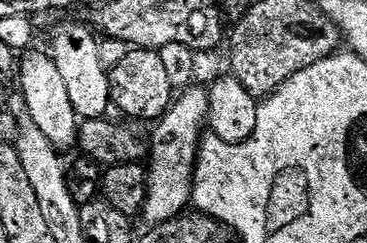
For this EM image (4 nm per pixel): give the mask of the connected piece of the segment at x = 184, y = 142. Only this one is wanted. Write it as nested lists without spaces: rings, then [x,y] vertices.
[[[193,84],[182,89],[169,111],[156,119],[153,142],[151,138],[147,150],[147,196],[143,211],[143,218],[146,218],[149,226],[158,226],[186,213],[192,203],[193,166],[197,163],[197,147],[201,144],[207,126],[208,100],[208,89]]]

